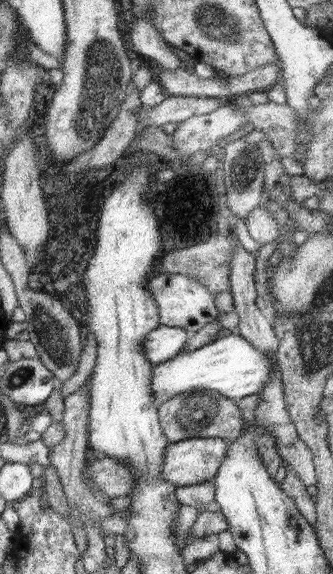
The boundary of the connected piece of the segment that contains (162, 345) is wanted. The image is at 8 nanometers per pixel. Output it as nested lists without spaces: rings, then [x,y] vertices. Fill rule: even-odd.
[[[162,325],[147,333],[141,341],[144,355],[154,366],[182,353],[186,345],[186,330]]]

